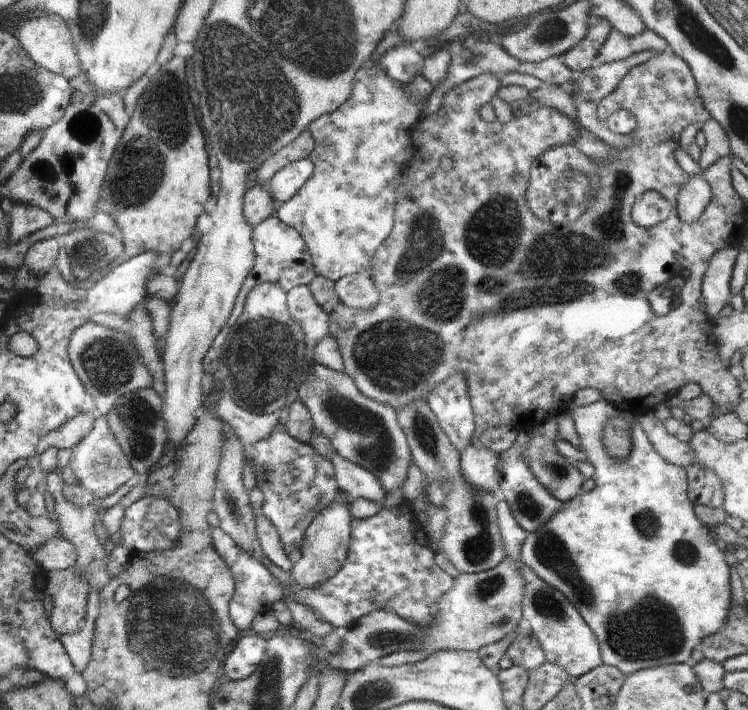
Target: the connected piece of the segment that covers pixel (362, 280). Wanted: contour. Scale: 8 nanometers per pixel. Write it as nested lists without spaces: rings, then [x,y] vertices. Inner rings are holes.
[[[358,273],[343,276],[335,282],[338,298],[355,309],[372,309],[380,298],[380,289],[368,274]]]

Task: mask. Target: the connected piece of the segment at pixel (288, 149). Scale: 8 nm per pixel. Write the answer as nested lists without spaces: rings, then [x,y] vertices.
[[[308,128],[302,134],[273,154],[266,162],[256,167],[253,172],[254,183],[270,180],[274,174],[283,169],[287,164],[300,159],[305,159],[314,150],[315,140]]]

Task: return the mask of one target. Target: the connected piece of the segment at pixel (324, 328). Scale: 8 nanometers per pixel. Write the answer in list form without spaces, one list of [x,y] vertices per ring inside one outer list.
[[[308,285],[291,288],[287,292],[287,305],[292,318],[304,331],[305,362],[309,372],[314,347],[329,333],[329,316],[320,308]]]

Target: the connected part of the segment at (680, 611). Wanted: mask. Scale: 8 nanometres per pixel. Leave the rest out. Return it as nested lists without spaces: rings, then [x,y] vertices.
[[[602,398],[589,405],[570,406],[570,411],[574,423],[574,428],[578,433],[582,449],[572,446],[567,440],[558,438],[555,442],[556,450],[572,462],[587,461],[594,468],[595,486],[591,491],[581,492],[574,497],[565,506],[562,507],[548,522],[544,523],[538,530],[527,533],[527,537],[521,546],[520,556],[523,563],[540,578],[549,584],[552,588],[559,590],[568,602],[572,603],[576,610],[582,615],[586,624],[592,629],[592,632],[598,639],[601,659],[604,665],[618,667],[625,675],[629,675],[648,667],[657,667],[660,665],[669,665],[674,663],[685,663],[692,654],[693,648],[700,644],[704,637],[719,633],[727,627],[727,620],[731,609],[731,582],[730,566],[724,559],[724,552],[720,550],[716,543],[714,531],[707,527],[696,516],[695,505],[688,500],[687,495],[687,472],[680,467],[674,466],[656,452],[652,443],[648,440],[647,434],[642,430],[641,424],[637,421],[639,415],[630,411],[625,413],[628,416],[634,416],[636,421],[631,424],[632,450],[628,458],[616,459],[611,457],[602,444],[604,425],[607,420],[616,418],[624,412],[612,406],[606,399]]]

